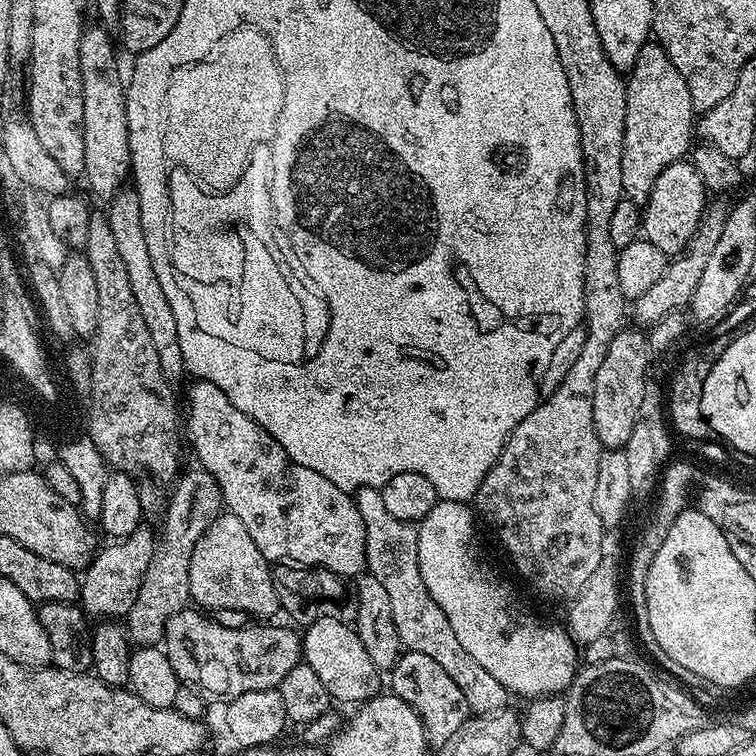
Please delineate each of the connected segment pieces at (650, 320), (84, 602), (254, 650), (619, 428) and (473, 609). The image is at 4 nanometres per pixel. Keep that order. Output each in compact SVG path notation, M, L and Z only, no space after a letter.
M716 198L704 209L703 216L700 217L700 225L687 247L679 256L669 259L666 270L646 294L642 294L637 300L631 301L630 316L637 320L639 327L644 330L651 329L666 314L679 312L687 309L692 303L694 290L698 290L698 281L702 278L702 270L706 270L706 262L710 259L714 245L718 243L718 237L722 234L722 226L726 226L729 205L723 204L723 199Z
M141 526L134 529L129 536L108 543L112 544L105 548L103 545L82 572L78 600L85 613L92 618L127 617L130 606L134 606L134 598L138 598L138 586L142 586L142 578L146 578L150 558L154 558L158 536L147 526Z
M187 608L180 611L174 618L168 620L167 622L167 630L165 632L164 639L164 649L167 654L167 657L170 658L170 664L174 668L174 672L178 674L180 680L183 683L186 683L190 686L195 686L199 688L202 692L207 695L214 695L222 698L222 700L229 700L234 697L240 697L242 694L253 693L254 690L264 690L264 689L272 689L278 688L282 682L282 679L286 678L286 675L296 666L301 663L303 659L303 637L301 633L297 629L290 629L286 626L270 626L268 624L271 623L263 623L266 624L264 626L255 626L255 624L249 624L246 627L224 627L215 622L215 619L212 619L209 615L208 617L203 611L200 611L196 608Z
M622 330L610 342L598 375L594 377L594 430L601 445L608 450L623 449L630 430L641 419L640 407L644 404L644 375L648 372L650 349L645 333L640 330Z
M437 499L434 510L419 521L416 528L418 538L418 570L422 570L422 582L430 590L430 598L442 606L450 626L454 630L458 643L478 666L484 667L493 678L498 678L509 694L516 692L523 698L554 696L563 693L572 685L578 671L578 645L563 627L556 624L540 624L536 616L520 612L520 604L512 593L512 588L487 564L479 560L480 552L476 549L477 517L467 503L459 500Z

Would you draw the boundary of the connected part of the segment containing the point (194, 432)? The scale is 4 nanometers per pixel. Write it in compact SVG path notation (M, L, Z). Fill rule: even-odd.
M196 380L193 385L193 388L188 392L187 437L189 434L192 438L192 448L196 451L197 458L200 459L197 460L199 467L216 479L216 484L224 499L223 507L227 511L233 512L242 521L242 526L246 526L250 538L254 538L254 546L258 546L258 550L262 550L262 554L269 562L279 562L301 568L325 568L345 578L359 577L367 569L368 563L366 562L366 526L362 522L362 514L358 510L355 499L349 493L343 492L338 486L334 486L334 482L330 482L330 478L322 478L322 474L294 463L290 454L286 454L286 450L282 450L282 446L278 446L278 442L274 442L272 435L262 426L258 426L258 422L254 422L252 416L242 414L242 410L238 410L238 406L234 406L234 402L230 402L230 398L226 398L226 394L222 394L222 390L218 390L218 386L214 386L214 382Z

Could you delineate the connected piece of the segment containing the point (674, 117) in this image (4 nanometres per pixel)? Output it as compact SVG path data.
M659 42L644 44L642 50L638 50L636 65L626 80L626 130L622 138L622 190L625 197L643 206L662 170L685 159L693 144L690 86L686 86L686 78L682 78L678 66L670 62Z

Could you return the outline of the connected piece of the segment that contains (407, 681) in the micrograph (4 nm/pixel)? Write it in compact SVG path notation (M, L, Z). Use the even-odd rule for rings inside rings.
M407 650L401 651L398 662L390 670L392 676L391 695L402 698L420 715L424 727L424 739L433 749L439 750L455 740L460 727L470 719L470 709L462 690L454 683L454 678L426 654Z

